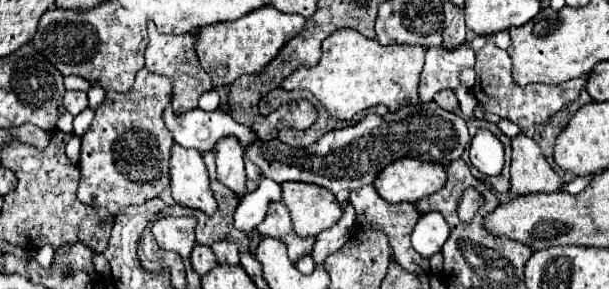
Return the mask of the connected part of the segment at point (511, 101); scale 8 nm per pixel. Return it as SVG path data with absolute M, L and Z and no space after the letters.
M489 40L479 52L477 52L477 66L475 66L475 86L473 86L473 94L477 98L477 102L489 112L489 114L497 114L501 118L509 118L511 122L515 122L519 128L525 126L533 126L539 122L545 122L549 116L553 116L555 112L559 112L565 104L577 100L579 96L579 88L585 86L587 80L577 78L577 80L569 80L557 86L547 86L547 84L529 84L529 86L517 86L512 78L512 60L508 52L497 48L493 44L493 40Z

